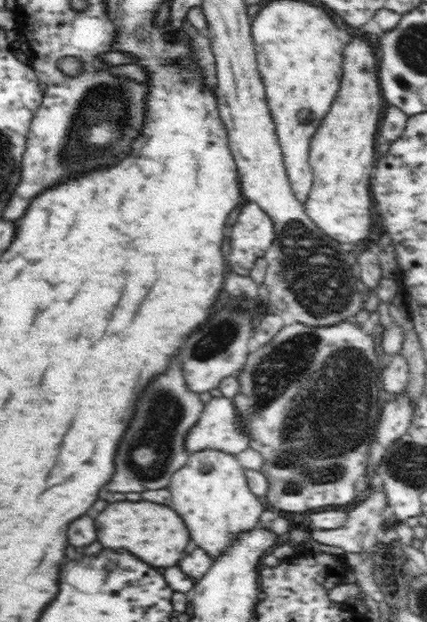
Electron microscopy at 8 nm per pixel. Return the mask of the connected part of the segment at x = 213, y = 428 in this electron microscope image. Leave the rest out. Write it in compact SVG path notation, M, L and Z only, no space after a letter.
M211 397L204 404L197 424L186 436L185 447L190 454L205 448L217 448L221 452L239 454L248 448L249 437L240 429L233 399Z

